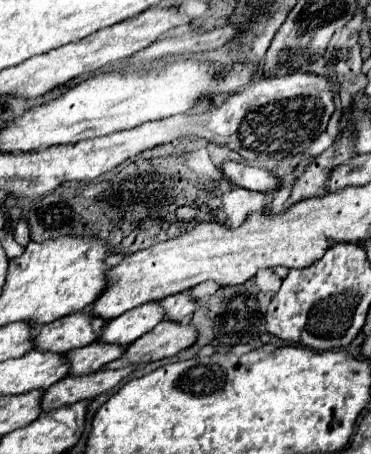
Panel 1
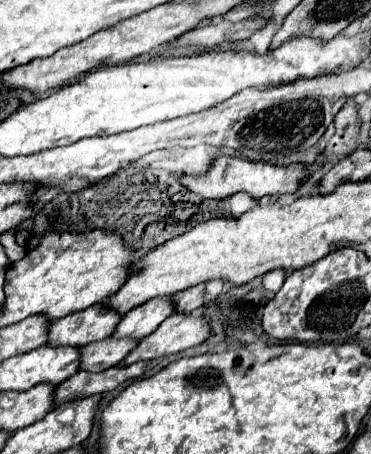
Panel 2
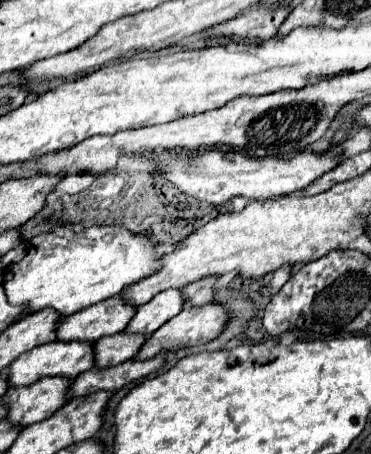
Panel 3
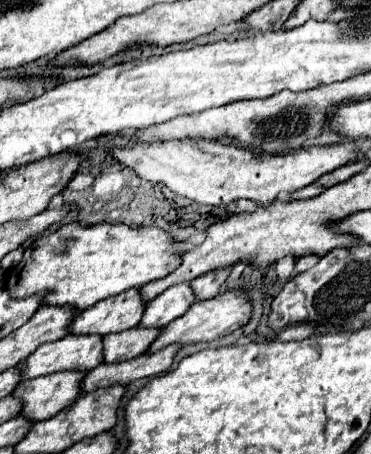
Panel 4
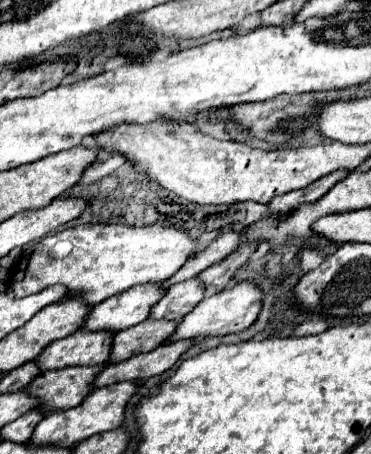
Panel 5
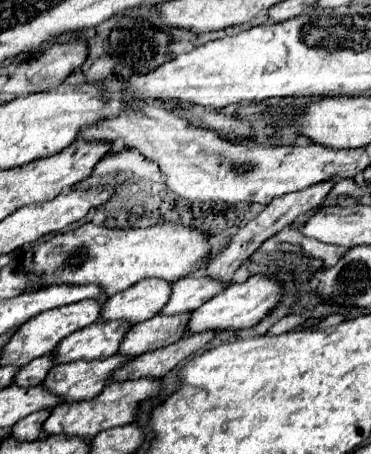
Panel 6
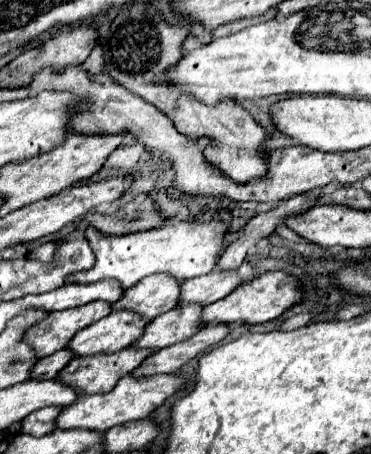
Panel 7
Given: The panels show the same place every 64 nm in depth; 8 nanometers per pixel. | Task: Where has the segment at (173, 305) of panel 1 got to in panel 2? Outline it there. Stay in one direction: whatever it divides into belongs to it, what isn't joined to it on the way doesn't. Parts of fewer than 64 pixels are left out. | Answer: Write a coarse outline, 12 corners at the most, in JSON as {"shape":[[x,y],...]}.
{"shape":[[204,284],[174,294],[176,312],[204,306]]}

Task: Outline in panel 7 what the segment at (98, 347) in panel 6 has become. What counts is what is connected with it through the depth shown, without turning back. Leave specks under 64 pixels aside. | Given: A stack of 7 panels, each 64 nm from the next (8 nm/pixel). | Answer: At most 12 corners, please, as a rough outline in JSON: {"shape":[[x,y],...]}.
{"shape":[[112,312],[82,328],[74,356],[114,354],[130,346],[150,320]]}

